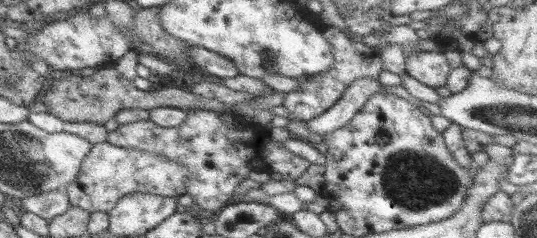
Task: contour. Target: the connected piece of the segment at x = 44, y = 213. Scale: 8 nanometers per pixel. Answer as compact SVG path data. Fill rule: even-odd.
M65 188L54 189L54 191L40 193L40 195L34 195L32 197L24 197L21 200L21 205L21 212L34 213L34 215L38 215L38 217L46 221L62 215L70 206Z

